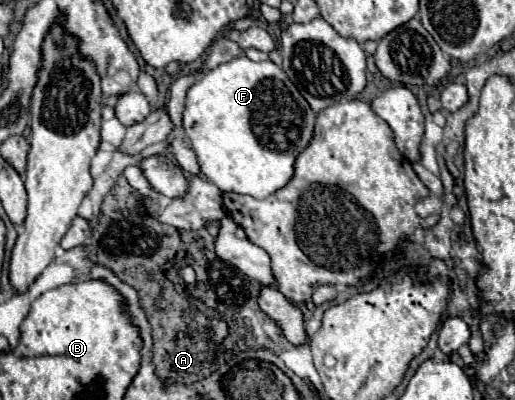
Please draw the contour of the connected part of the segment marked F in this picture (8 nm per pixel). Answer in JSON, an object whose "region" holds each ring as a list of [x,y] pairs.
{"region":[[[240,55],[210,69],[188,89],[182,123],[192,141],[200,171],[220,191],[244,193],[256,199],[264,199],[270,193],[282,189],[292,179],[294,161],[312,139],[316,113],[278,65],[272,61],[250,61],[246,55]]]}

